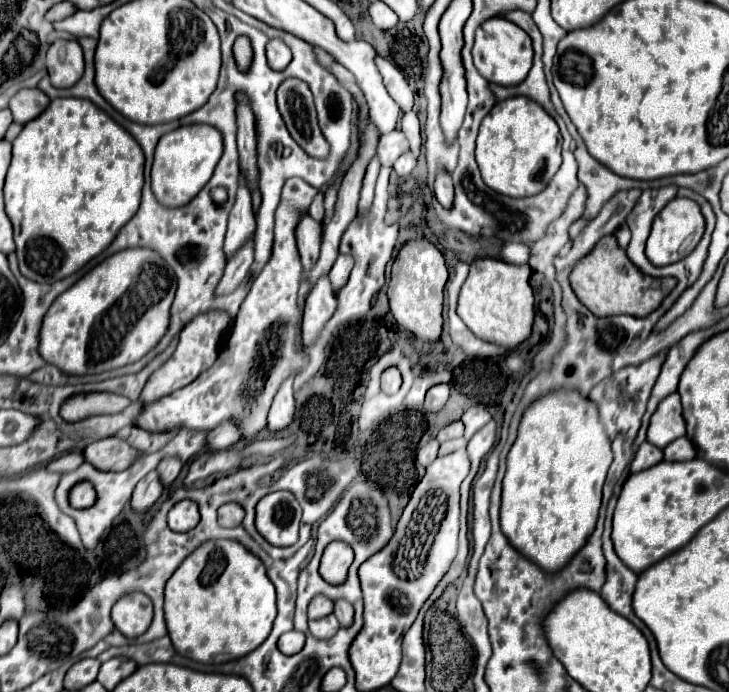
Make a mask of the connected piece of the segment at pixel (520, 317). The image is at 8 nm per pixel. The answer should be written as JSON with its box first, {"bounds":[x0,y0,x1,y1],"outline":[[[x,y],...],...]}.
{"bounds":[458,258,534,348],"outline":[[[478,258],[470,264],[470,274],[460,288],[458,316],[482,340],[492,340],[514,348],[530,336],[534,322],[534,294],[528,284],[532,270],[528,264],[506,264],[494,258]]]}

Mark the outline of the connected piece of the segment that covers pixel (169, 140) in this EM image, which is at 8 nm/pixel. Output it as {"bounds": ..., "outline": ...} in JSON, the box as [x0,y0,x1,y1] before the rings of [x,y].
{"bounds":[152,124,224,208],"outline":[[[192,124],[180,126],[164,134],[156,146],[154,164],[152,164],[152,192],[160,204],[176,208],[190,202],[212,178],[218,160],[222,158],[224,144],[218,128],[210,124]]]}

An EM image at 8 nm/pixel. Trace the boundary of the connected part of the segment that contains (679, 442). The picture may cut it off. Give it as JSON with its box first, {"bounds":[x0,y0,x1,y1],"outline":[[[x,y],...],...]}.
{"bounds":[664,438,696,462],"outline":[[[676,438],[664,448],[664,460],[668,462],[682,462],[682,460],[692,460],[696,458],[696,446],[686,438]]]}

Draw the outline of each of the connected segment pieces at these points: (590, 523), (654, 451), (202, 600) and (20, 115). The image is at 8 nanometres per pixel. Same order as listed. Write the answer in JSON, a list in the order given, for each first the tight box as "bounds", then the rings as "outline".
[{"bounds":[500,388,612,572],"outline":[[[558,388],[556,392],[536,398],[522,414],[518,438],[508,452],[508,468],[502,482],[500,524],[512,546],[546,572],[562,570],[594,532],[602,500],[602,484],[612,458],[610,438],[600,422],[598,408],[590,398],[572,388]]]},{"bounds":[630,442,662,472],"outline":[[[642,442],[640,448],[638,448],[638,452],[636,452],[634,462],[630,464],[630,472],[646,470],[646,468],[658,464],[658,462],[662,462],[662,450],[656,448],[656,446],[652,446],[650,442]]]},{"bounds":[164,538,276,664],"outline":[[[226,538],[208,540],[200,544],[166,582],[164,612],[168,634],[180,654],[204,664],[228,662],[252,652],[268,638],[276,618],[276,590],[266,576],[262,560],[254,556],[244,544]]]},{"bounds":[10,88,50,124],"outline":[[[24,88],[10,100],[14,122],[26,124],[40,116],[50,104],[50,98],[40,88]]]}]

